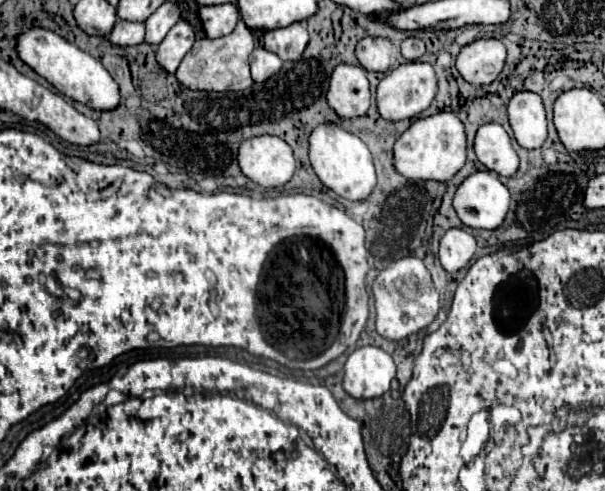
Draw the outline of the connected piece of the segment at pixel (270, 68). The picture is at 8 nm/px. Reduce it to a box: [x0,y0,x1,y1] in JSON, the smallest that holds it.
[249,47,283,83]

